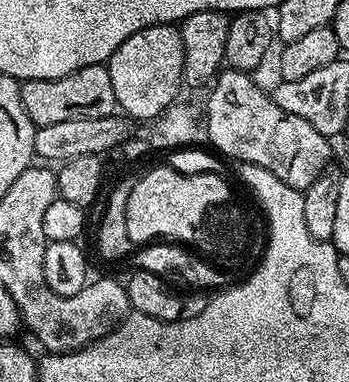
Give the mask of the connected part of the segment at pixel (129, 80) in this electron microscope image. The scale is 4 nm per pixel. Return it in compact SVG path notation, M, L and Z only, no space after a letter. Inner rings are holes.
M155 24L146 30L138 30L114 50L106 65L110 82L114 86L117 109L125 117L155 121L166 109L177 103L184 82L184 55L179 27Z

